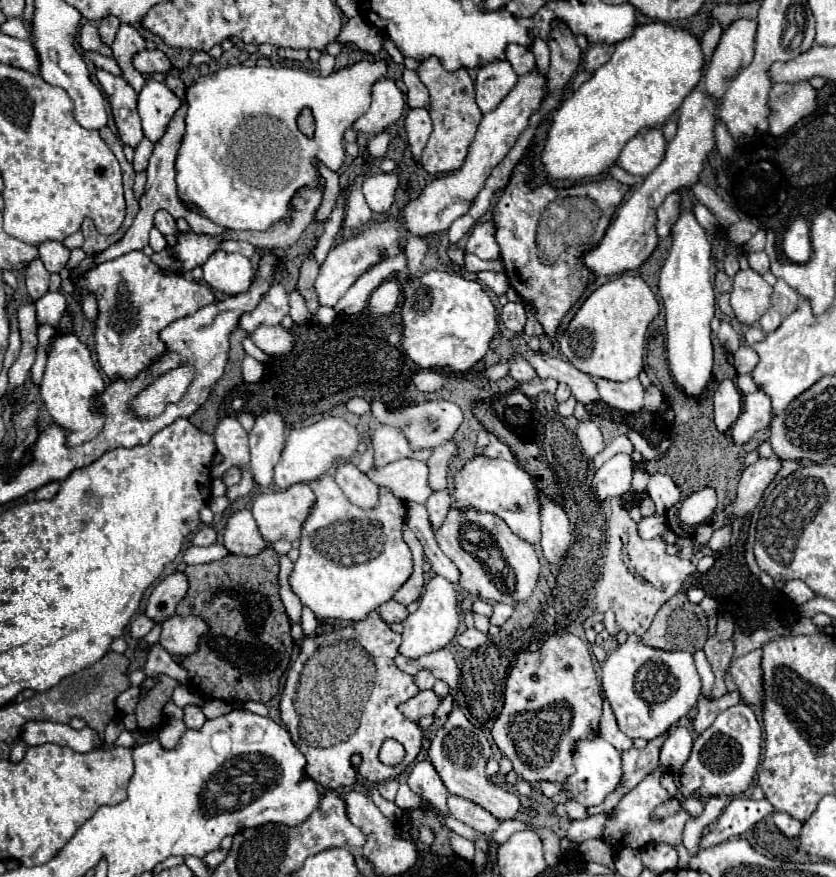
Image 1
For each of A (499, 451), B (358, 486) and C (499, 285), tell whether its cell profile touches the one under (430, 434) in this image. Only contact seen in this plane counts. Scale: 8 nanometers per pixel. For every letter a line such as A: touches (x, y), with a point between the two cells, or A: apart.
A: apart
B: apart
C: apart

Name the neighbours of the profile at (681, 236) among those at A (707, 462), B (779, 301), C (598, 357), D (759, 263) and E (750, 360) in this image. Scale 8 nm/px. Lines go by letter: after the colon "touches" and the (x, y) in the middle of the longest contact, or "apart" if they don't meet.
A: touches (672, 375)
B: apart
C: touches (659, 301)
D: apart
E: apart

